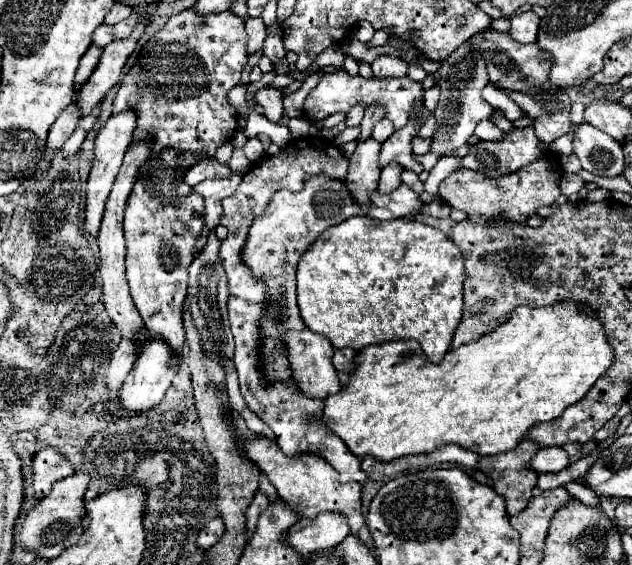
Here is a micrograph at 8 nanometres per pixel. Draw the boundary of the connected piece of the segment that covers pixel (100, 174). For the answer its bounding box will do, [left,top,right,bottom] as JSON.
[84,112,136,238]

